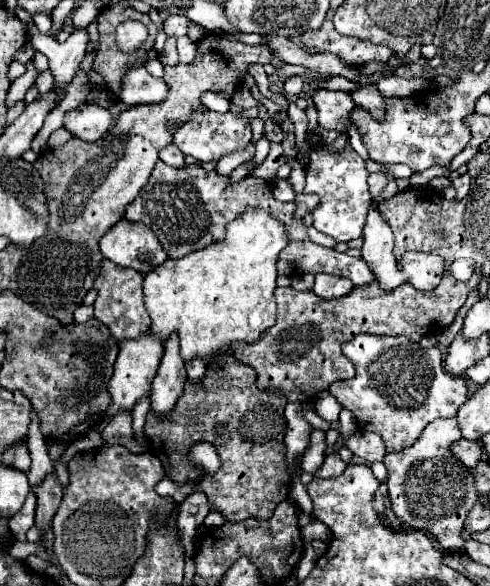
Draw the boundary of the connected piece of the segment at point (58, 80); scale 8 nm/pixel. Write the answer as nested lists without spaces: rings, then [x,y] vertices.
[[[36,26],[28,32],[28,36],[30,36],[30,44],[34,46],[34,50],[40,50],[50,62],[50,72],[54,76],[54,90],[58,94],[64,94],[70,82],[74,80],[80,68],[80,62],[84,58],[86,44],[90,40],[88,32],[74,30],[70,38],[62,44],[50,36],[42,36]]]

